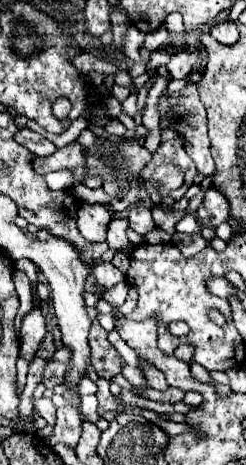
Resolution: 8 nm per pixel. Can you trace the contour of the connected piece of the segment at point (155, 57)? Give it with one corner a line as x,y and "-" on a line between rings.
154,49
150,53
150,67
158,69
158,65
166,65
170,61
170,53
166,53
164,49

